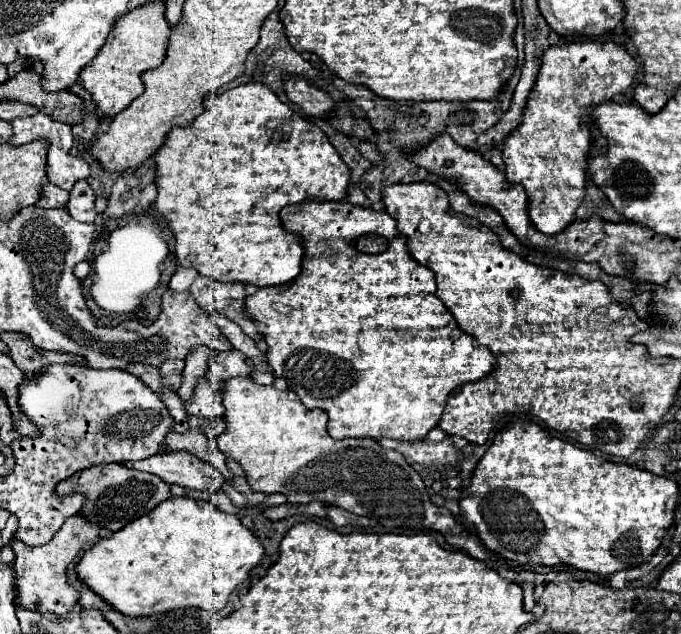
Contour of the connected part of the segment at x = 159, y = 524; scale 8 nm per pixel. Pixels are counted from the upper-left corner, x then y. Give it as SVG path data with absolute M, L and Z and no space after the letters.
M171 496L157 504L149 514L91 546L83 554L77 572L89 588L97 590L97 594L101 594L101 598L105 598L115 610L129 616L149 616L187 606L221 610L227 604L229 594L247 580L249 572L263 560L263 556L265 548L261 540L239 520L237 514L221 512L213 504L189 496Z

